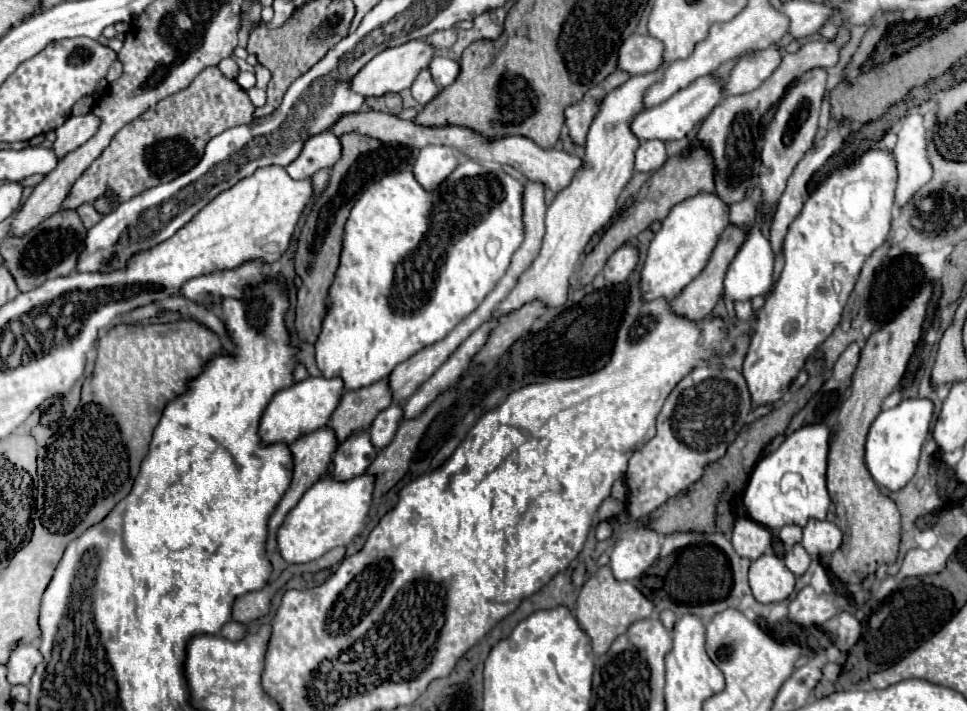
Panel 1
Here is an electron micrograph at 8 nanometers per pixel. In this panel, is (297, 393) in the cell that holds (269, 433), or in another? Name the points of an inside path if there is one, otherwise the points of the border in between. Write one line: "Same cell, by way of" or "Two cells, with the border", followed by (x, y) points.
Same cell, by way of (275, 435), (294, 417), (309, 400)

